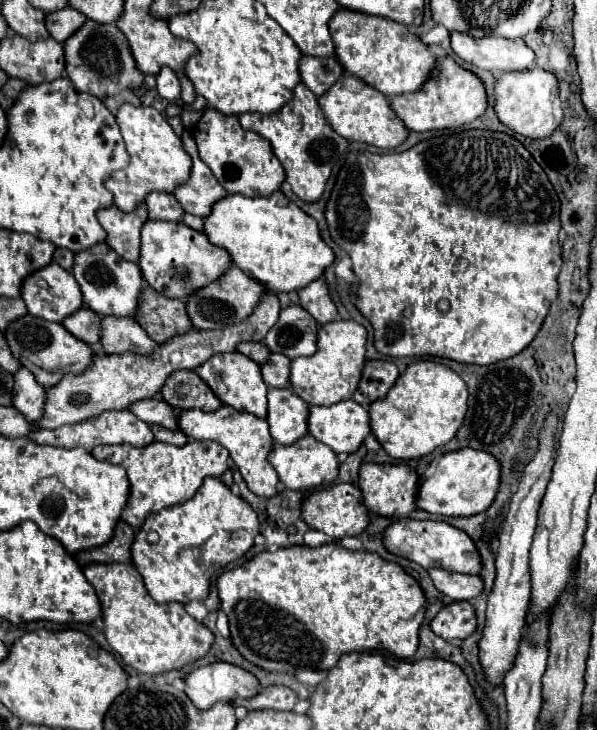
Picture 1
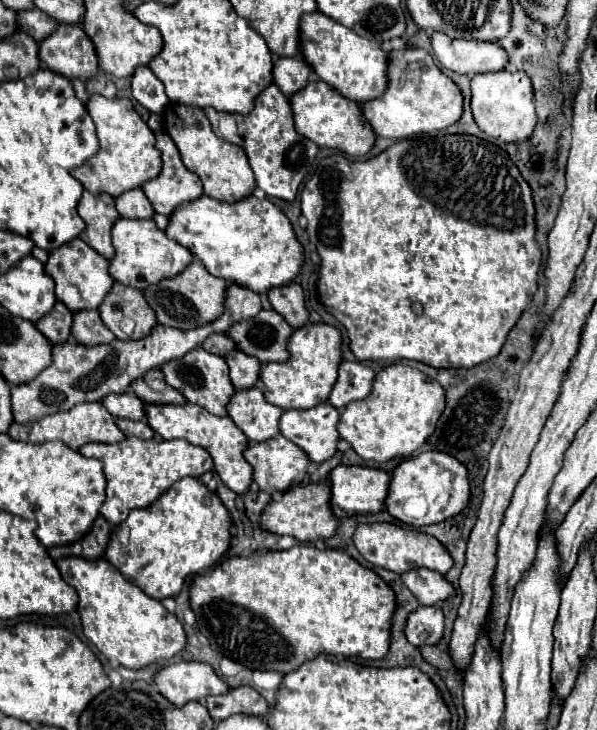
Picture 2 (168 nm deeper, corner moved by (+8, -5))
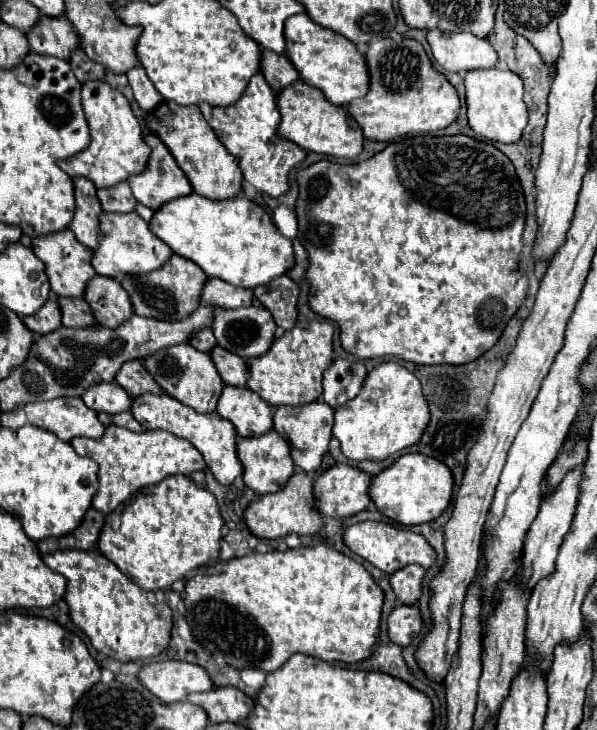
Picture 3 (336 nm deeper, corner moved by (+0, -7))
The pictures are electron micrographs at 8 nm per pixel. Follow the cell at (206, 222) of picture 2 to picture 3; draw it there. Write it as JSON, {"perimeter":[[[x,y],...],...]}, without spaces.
{"perimeter":[[[192,192],[162,204],[148,226],[174,254],[198,264],[206,276],[234,286],[256,288],[286,274],[294,266],[292,242],[280,234],[270,214],[246,196],[208,200]]]}

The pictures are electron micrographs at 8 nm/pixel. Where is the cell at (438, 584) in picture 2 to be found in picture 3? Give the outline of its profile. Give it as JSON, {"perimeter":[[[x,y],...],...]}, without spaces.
{"perimeter":[[[418,564],[404,566],[402,570],[396,570],[390,576],[390,586],[402,604],[416,604],[418,596],[422,594],[420,588],[422,576],[424,576],[424,568]]]}

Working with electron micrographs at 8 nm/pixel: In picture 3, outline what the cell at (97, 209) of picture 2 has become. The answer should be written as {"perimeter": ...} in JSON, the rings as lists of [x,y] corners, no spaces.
{"perimeter":[[[72,178],[72,184],[76,210],[68,228],[76,234],[78,242],[94,250],[98,246],[98,214],[102,212],[96,198],[96,186],[86,178]]]}

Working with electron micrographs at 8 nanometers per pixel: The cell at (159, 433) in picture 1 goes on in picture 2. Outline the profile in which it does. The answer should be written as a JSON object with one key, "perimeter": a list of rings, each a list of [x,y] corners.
{"perimeter":[[[116,418],[116,422],[118,422],[118,428],[126,436],[136,436],[136,438],[142,438],[142,440],[154,438],[154,430],[150,430],[148,424],[144,424],[144,422],[130,422],[130,420],[122,420],[122,418]]]}

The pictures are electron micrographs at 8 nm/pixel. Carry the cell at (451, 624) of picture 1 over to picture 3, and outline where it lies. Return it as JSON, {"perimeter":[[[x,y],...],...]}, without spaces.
{"perimeter":[[[396,606],[388,616],[388,636],[398,646],[408,646],[422,632],[422,618],[416,606]]]}

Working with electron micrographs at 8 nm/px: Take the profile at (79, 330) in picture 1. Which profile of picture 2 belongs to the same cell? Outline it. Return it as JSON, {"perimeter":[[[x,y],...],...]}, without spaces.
{"perimeter":[[[56,302],[52,312],[46,314],[46,318],[36,322],[36,328],[52,342],[52,344],[64,344],[70,340],[70,326],[72,326],[72,312],[62,304]]]}

